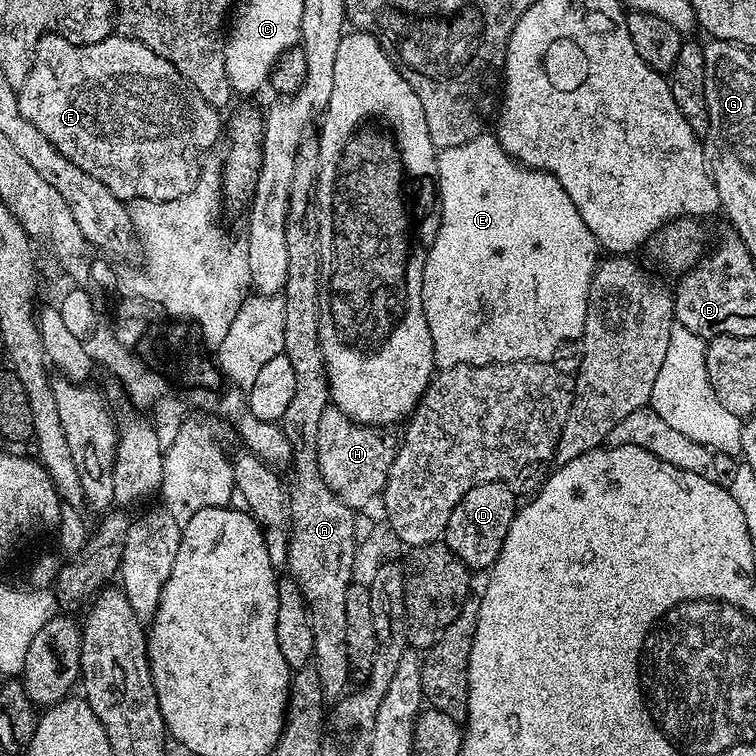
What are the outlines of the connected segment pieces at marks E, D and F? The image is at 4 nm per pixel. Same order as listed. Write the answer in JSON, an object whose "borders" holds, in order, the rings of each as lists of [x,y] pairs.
{"borders":[[[[481,134],[462,146],[439,149],[436,157],[436,174],[438,177],[438,203],[440,205],[440,225],[434,242],[428,245],[428,257],[424,263],[424,285],[422,286],[422,302],[426,326],[432,335],[432,349],[436,359],[436,368],[443,370],[453,368],[456,364],[509,364],[519,360],[553,359],[552,355],[567,340],[579,341],[584,335],[588,295],[592,275],[598,267],[598,245],[594,234],[586,226],[582,214],[578,214],[578,206],[562,190],[558,178],[548,172],[537,172],[535,168],[526,168],[516,163],[511,156],[502,150],[495,135]]],[[[486,482],[471,488],[460,499],[458,506],[454,506],[442,540],[468,569],[491,569],[502,550],[502,542],[510,530],[510,522],[517,514],[516,496],[517,493],[502,482]]],[[[49,30],[41,36],[38,42],[37,56],[32,63],[30,74],[24,79],[23,84],[19,85],[16,94],[22,118],[34,122],[34,126],[38,126],[38,130],[42,130],[42,134],[46,134],[46,138],[50,142],[54,142],[54,146],[59,152],[66,158],[70,158],[70,162],[74,162],[74,166],[78,166],[83,172],[90,174],[90,178],[98,178],[98,182],[102,182],[102,186],[106,186],[106,190],[110,190],[110,194],[114,194],[122,201],[177,200],[182,198],[182,194],[190,194],[190,190],[194,190],[194,186],[198,182],[200,161],[204,159],[209,150],[217,147],[216,139],[219,136],[221,139],[221,109],[217,105],[206,102],[206,98],[202,98],[200,92],[195,91],[186,83],[182,74],[178,74],[178,70],[169,60],[162,58],[145,44],[129,40],[127,36],[119,34],[113,34],[106,37],[105,40],[99,40],[93,44],[82,44],[72,38],[67,40],[66,37],[59,36],[60,34],[59,31]]]]}

